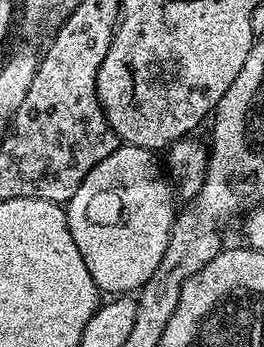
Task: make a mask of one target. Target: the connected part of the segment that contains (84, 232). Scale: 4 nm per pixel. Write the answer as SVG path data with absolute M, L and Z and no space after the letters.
M122 144L92 169L90 176L82 180L78 192L74 192L66 204L70 236L74 236L78 252L82 252L86 272L90 272L94 284L105 295L128 296L139 292L150 280L150 276L154 276L158 264L162 264L166 244L170 244L170 232L178 213L177 195L161 159L159 162L156 158L159 157L146 148Z

